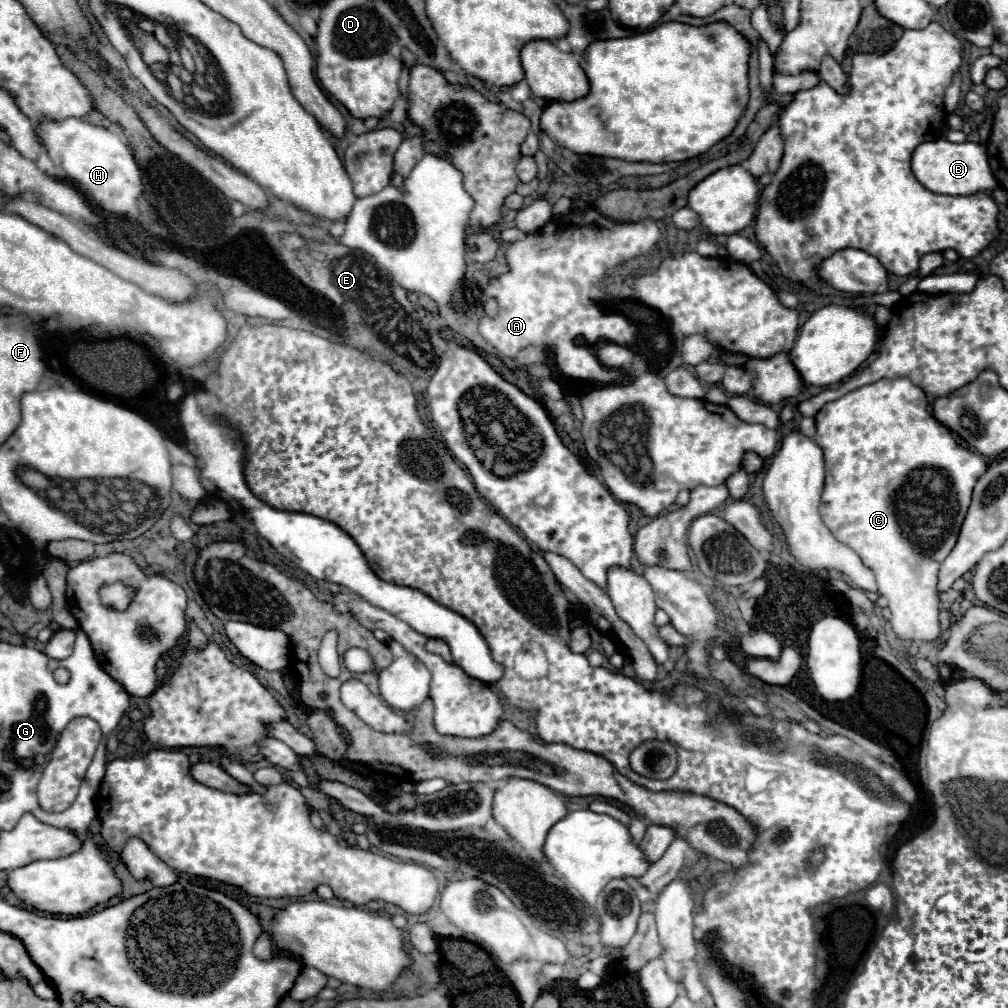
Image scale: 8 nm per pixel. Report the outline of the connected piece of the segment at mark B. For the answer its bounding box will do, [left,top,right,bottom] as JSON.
[913,138,997,196]

